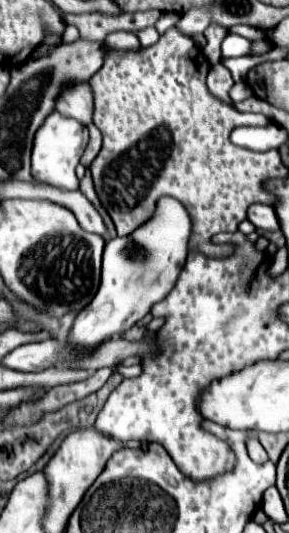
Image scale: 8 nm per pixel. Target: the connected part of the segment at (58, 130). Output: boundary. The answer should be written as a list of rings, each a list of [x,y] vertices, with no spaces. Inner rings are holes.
[[[53,112],[39,132],[35,134],[33,142],[33,154],[31,154],[31,174],[35,180],[45,182],[55,188],[63,190],[77,190],[79,180],[75,176],[75,168],[83,156],[83,150],[87,146],[87,136],[85,136],[85,126],[75,122],[73,118],[63,118],[61,114]]]

